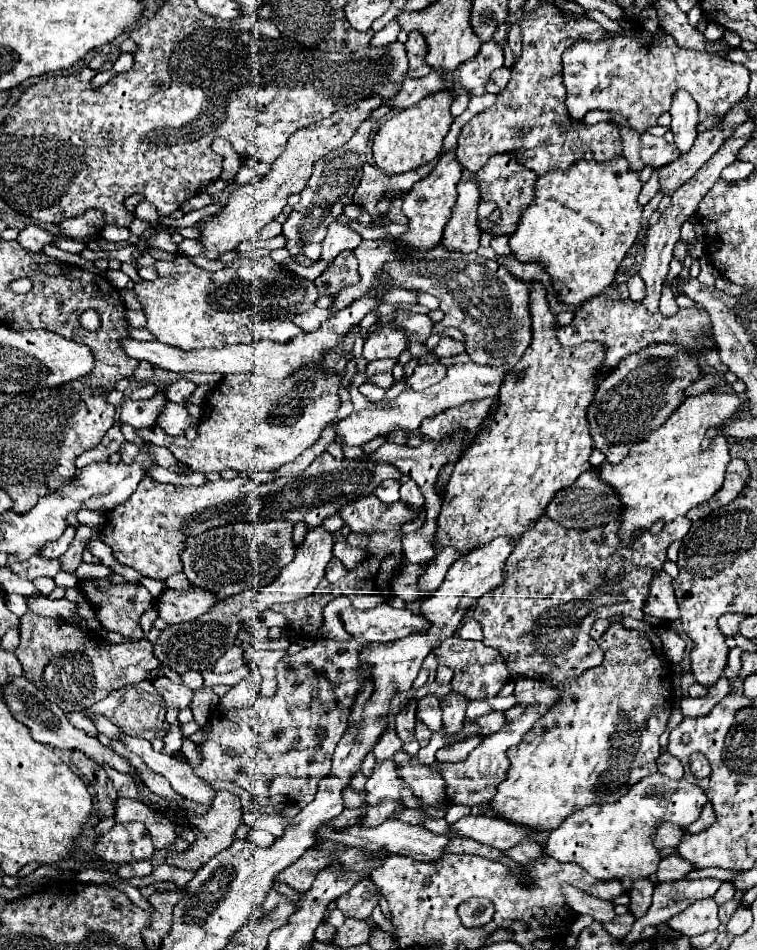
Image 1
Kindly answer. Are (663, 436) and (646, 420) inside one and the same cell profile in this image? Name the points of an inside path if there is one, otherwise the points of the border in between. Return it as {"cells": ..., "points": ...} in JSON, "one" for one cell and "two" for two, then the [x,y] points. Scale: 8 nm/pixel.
{"cells":"two","points":[[613,464],[625,459],[634,445],[646,439],[658,427],[665,425],[676,412],[676,409],[680,407],[682,401],[685,401],[688,397]]}

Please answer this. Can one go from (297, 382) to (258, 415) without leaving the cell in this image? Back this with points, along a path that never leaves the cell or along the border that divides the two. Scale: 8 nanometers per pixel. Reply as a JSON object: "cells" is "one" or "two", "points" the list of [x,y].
{"cells":"one","points":[[273,395]]}

